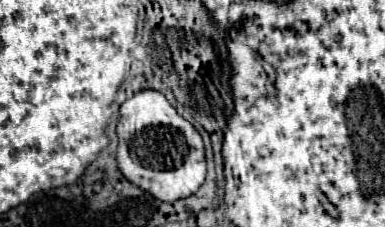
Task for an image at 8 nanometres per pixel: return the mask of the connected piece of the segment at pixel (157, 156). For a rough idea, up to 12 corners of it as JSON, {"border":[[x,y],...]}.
{"border":[[161,92],[119,108],[117,166],[175,202],[205,180],[199,132]]}

